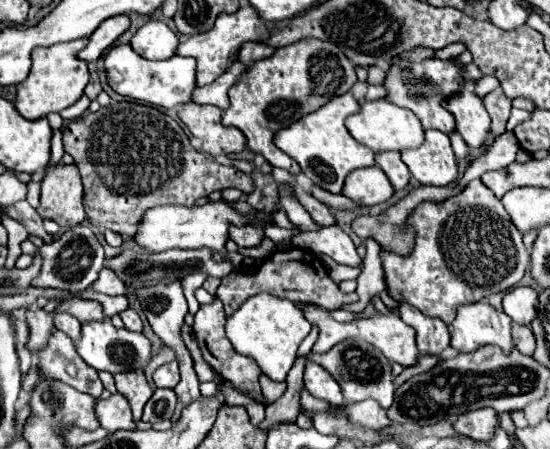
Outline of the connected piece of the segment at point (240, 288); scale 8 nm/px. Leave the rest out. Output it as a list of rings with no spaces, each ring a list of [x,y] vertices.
[[[291,248],[291,250],[283,250],[283,252],[275,252],[271,258],[267,258],[261,268],[257,272],[251,274],[241,274],[237,270],[233,270],[229,276],[225,276],[221,280],[221,286],[217,290],[219,300],[225,306],[225,314],[231,316],[239,304],[243,304],[247,298],[259,294],[259,292],[267,292],[271,296],[277,298],[285,298],[291,302],[303,302],[303,304],[315,304],[323,310],[339,310],[345,304],[357,302],[359,296],[353,294],[345,294],[339,290],[339,286],[329,278],[323,262],[311,254],[311,252],[303,252],[299,248]]]

